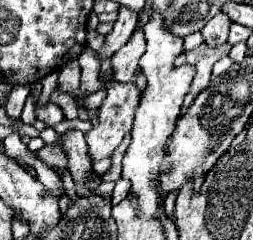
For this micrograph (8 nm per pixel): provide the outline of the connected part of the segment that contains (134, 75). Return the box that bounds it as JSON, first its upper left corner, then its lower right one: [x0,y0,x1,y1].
[111,30,147,94]

